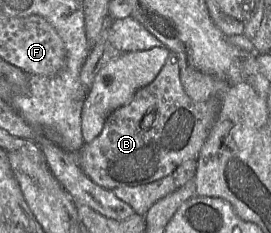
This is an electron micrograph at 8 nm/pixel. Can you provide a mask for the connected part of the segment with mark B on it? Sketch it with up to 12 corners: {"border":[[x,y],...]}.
{"border":[[178,56],[106,119],[78,163],[98,186],[197,160],[220,109]]}

